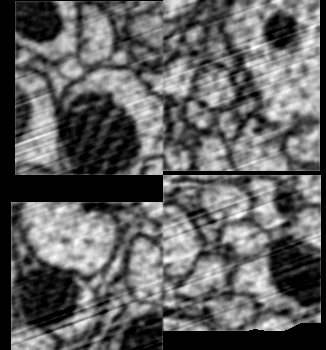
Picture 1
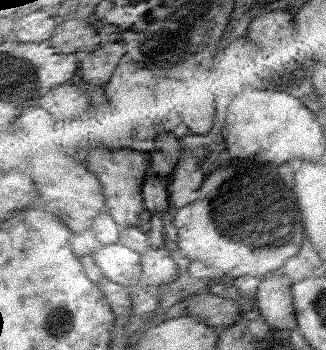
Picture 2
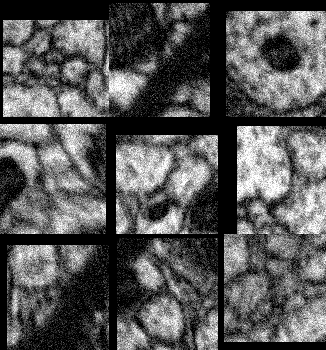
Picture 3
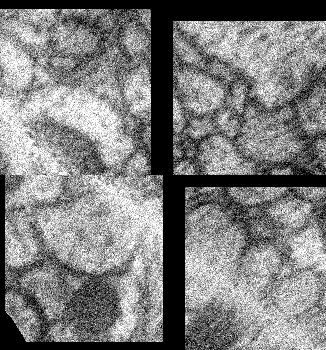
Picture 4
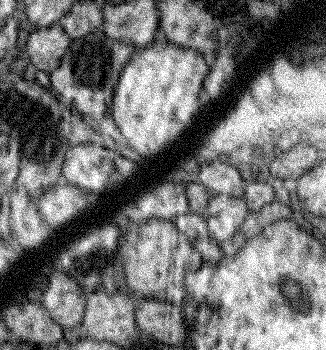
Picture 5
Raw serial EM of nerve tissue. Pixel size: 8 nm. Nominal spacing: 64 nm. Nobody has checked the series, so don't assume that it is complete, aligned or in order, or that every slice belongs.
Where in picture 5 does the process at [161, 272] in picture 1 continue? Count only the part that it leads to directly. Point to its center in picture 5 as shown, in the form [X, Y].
[108, 172]

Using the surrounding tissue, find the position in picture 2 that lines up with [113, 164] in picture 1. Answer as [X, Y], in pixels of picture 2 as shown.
[235, 183]

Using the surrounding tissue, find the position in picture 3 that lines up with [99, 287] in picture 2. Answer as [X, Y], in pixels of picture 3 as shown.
[311, 104]

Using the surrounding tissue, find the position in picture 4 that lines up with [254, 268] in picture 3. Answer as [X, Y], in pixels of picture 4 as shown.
[96, 27]

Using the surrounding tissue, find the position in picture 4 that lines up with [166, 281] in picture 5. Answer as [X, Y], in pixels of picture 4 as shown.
[284, 124]

